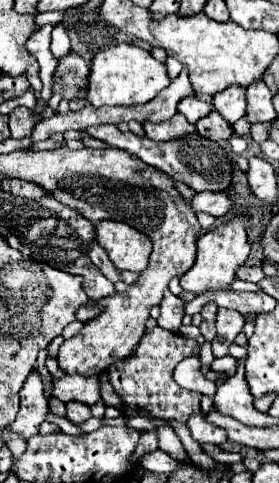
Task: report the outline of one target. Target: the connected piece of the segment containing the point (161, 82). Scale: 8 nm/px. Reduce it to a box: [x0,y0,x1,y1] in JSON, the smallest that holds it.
[87,44,169,106]

